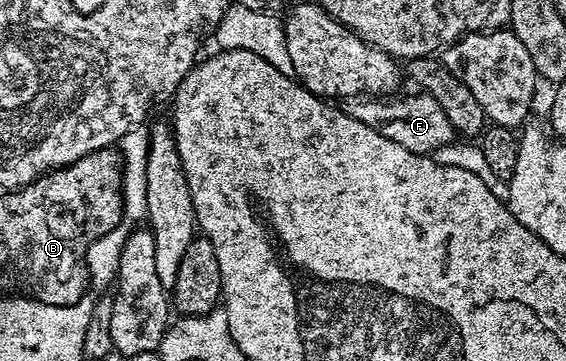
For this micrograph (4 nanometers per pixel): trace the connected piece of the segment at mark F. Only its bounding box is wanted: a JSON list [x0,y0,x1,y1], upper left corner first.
[342,91,458,155]

